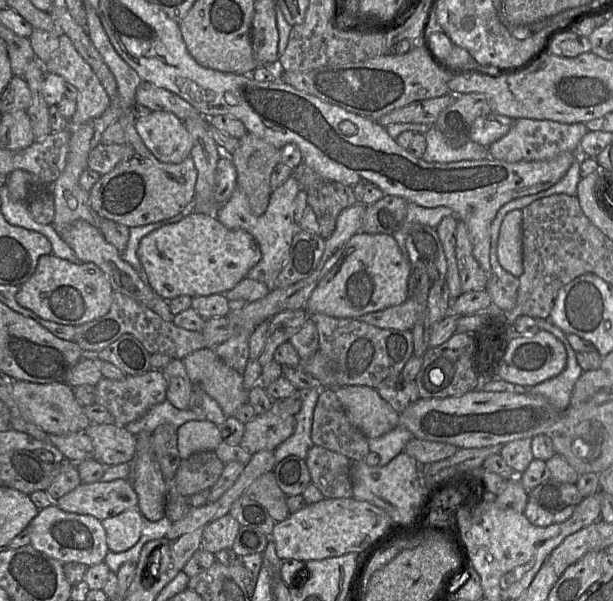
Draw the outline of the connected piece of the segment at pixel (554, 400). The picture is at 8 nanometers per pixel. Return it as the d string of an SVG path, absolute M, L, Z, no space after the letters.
M534 319L541 329L552 333L563 343L567 352L567 363L560 374L541 382L538 385L527 387L526 393L533 396L543 397L555 410L558 412L564 412L570 403L574 385L583 373L583 370L577 362L576 352L569 344L565 333L552 324L548 319Z

